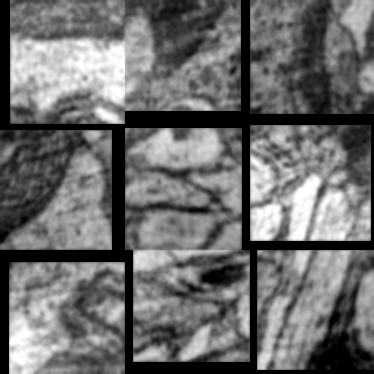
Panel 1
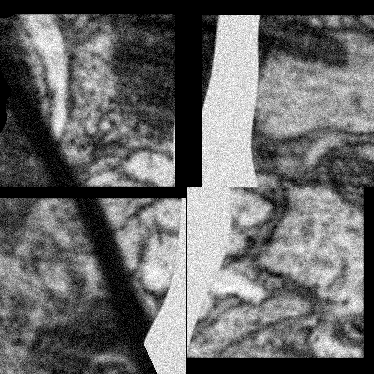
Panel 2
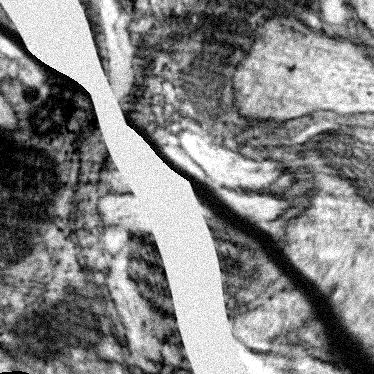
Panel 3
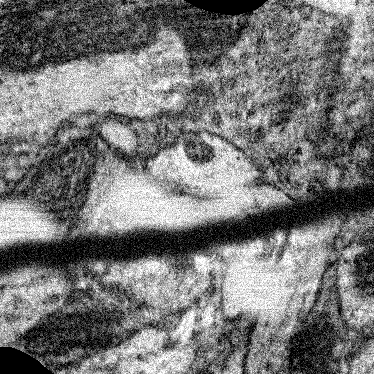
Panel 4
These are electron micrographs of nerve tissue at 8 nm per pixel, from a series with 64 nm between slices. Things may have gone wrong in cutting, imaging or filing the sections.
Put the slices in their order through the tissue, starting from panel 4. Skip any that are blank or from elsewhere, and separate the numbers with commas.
4, 1, 2, 3

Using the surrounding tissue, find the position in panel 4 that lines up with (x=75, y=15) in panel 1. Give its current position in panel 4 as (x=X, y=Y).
(x=60, y=34)

